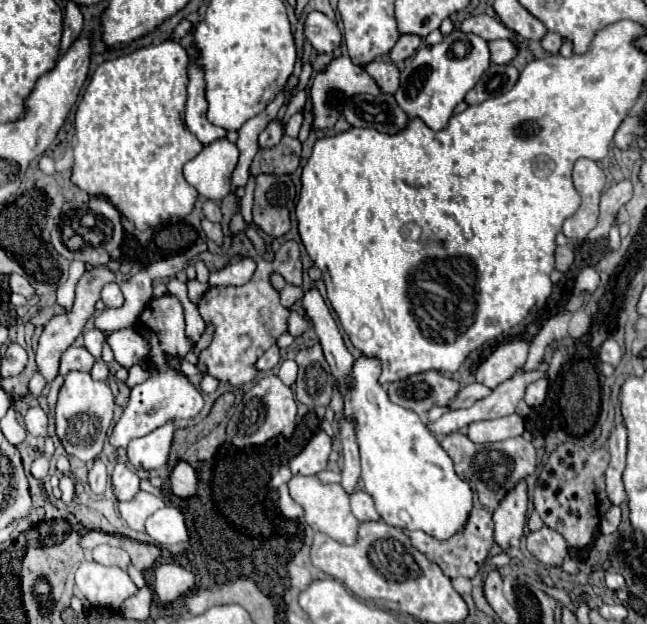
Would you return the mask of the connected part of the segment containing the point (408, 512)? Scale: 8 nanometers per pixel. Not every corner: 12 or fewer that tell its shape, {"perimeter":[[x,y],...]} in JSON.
{"perimeter":[[356,359],[364,491],[384,523],[438,541],[468,523],[472,489],[414,411]]}

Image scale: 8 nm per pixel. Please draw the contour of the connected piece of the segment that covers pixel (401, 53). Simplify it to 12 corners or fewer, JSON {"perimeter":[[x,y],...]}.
{"perimeter":[[402,35],[390,51],[392,61],[404,61],[416,53],[422,39]]}

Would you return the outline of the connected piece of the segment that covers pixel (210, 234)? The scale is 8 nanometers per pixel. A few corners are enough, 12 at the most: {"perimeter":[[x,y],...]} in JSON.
{"perimeter":[[202,219],[206,237],[214,243],[222,243],[220,223]]}

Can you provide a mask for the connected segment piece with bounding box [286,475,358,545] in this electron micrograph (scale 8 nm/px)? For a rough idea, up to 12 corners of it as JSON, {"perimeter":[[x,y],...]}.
{"perimeter":[[292,475],[290,497],[306,523],[344,545],[358,521],[340,483]]}

